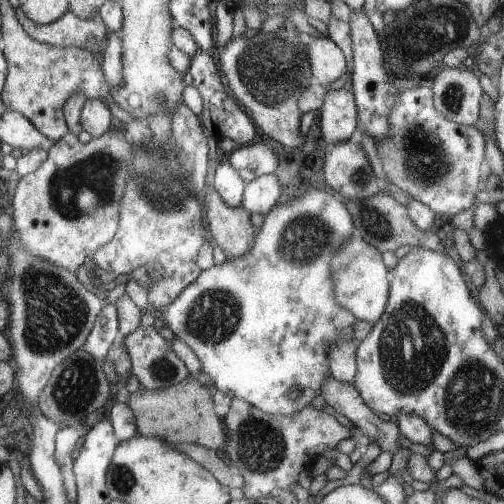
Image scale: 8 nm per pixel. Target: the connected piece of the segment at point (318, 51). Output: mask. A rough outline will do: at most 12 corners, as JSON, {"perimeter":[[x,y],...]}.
{"perimeter":[[329,37],[306,45],[315,84],[329,86],[350,64]]}

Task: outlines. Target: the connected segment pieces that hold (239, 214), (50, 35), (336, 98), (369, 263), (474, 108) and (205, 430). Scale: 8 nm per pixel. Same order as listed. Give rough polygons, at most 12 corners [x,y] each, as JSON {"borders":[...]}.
{"borders":[[[215,188],[204,193],[210,238],[226,261],[252,252],[251,214],[228,206]],[[69,11],[46,25],[14,12],[36,42],[86,49],[92,37],[102,52],[108,31],[99,12],[80,19]],[[348,86],[330,90],[320,108],[327,146],[357,137]],[[357,233],[331,262],[336,304],[372,325],[391,283]],[[464,67],[432,79],[436,110],[473,126],[488,91]],[[193,377],[141,387],[127,404],[138,433],[216,451],[227,438]]]}

